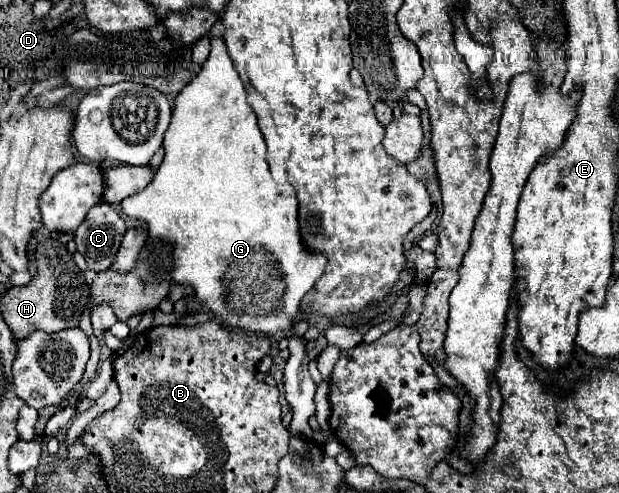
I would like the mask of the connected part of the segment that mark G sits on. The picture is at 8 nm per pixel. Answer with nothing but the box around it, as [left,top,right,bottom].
[123,37,327,439]

